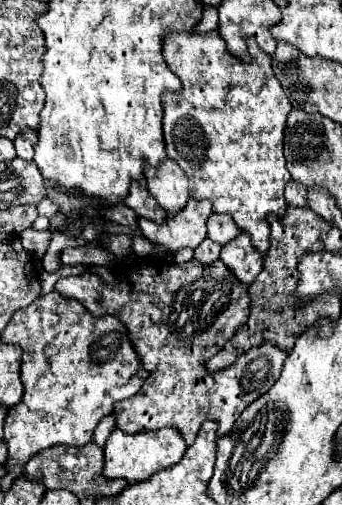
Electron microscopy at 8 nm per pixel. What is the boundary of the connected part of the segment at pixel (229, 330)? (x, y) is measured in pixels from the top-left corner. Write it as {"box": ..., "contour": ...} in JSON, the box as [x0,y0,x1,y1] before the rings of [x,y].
{"box":[54,259,288,445],"contour":[[[148,259],[148,263],[141,260],[140,265],[136,262],[135,275],[119,279],[114,285],[106,285],[98,275],[86,273],[58,279],[54,291],[78,301],[96,301],[88,307],[92,313],[100,309],[100,313],[94,313],[96,317],[104,313],[114,315],[128,329],[128,339],[148,377],[134,397],[114,405],[112,415],[118,429],[134,435],[160,427],[174,427],[182,433],[186,445],[192,445],[202,423],[208,419],[218,423],[218,437],[224,437],[230,433],[240,413],[280,377],[280,369],[288,355],[270,345],[270,357],[254,357],[254,373],[246,373],[246,379],[242,379],[242,395],[238,395],[242,377],[238,367],[208,373],[204,363],[210,359],[212,349],[220,349],[236,333],[238,325],[246,323],[250,307],[246,289],[238,285],[238,279],[222,261],[204,267],[192,259],[182,265],[170,263],[168,267],[166,261],[154,260]]]}

